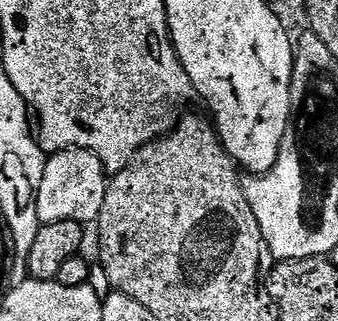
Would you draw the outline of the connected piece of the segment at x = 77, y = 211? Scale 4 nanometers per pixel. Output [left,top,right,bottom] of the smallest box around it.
[37,148,109,225]

